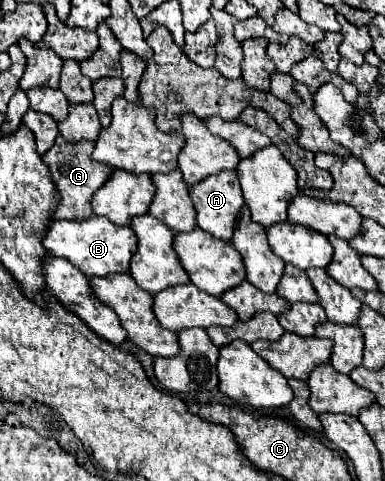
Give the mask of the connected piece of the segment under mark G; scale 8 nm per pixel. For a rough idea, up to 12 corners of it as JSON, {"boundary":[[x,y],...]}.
{"boundary":[[62,135],[42,159],[60,195],[56,219],[92,215],[90,199],[112,167],[92,141]]}

